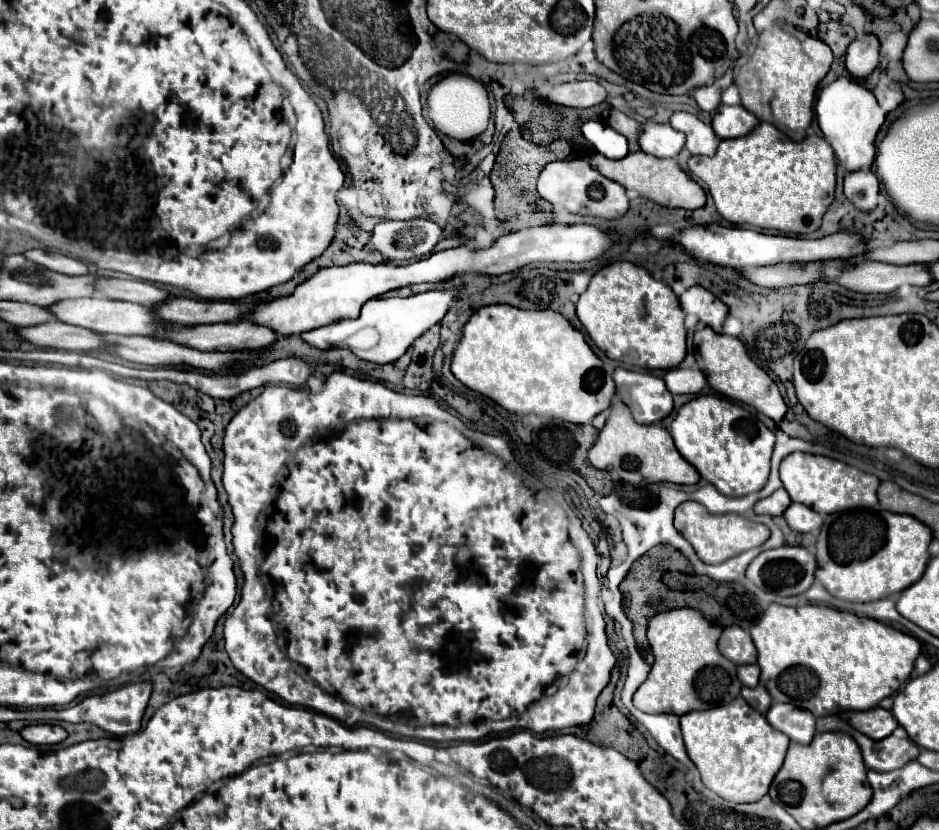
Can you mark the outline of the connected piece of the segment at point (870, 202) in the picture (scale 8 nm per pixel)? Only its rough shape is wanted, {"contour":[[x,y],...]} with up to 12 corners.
{"contour":[[873,171],[845,175],[845,195],[861,211],[877,207]]}

